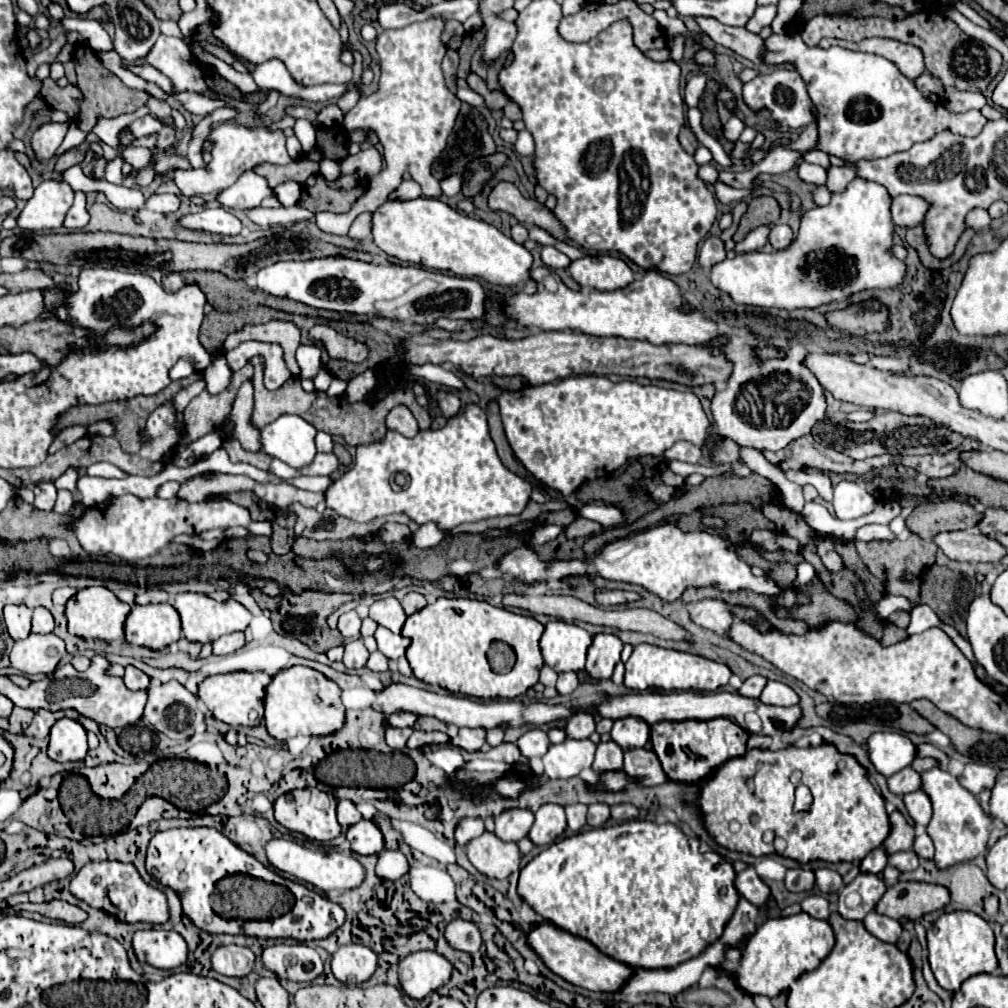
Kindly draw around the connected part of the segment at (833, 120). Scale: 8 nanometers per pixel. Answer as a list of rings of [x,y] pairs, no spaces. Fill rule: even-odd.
[[[772,34],[764,40],[760,58],[762,64],[770,66],[790,64],[802,76],[816,106],[820,136],[816,148],[852,162],[860,158],[884,158],[892,152],[908,150],[916,142],[930,140],[940,128],[952,128],[952,132],[962,136],[976,136],[988,122],[978,110],[954,114],[942,104],[924,100],[912,80],[904,78],[890,60],[876,54],[852,52],[840,46],[810,48],[800,36]]]

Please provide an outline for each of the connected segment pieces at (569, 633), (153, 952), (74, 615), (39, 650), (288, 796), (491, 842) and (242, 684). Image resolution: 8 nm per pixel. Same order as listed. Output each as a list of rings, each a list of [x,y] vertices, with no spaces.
[[[564,620],[548,622],[540,640],[542,658],[556,672],[582,670],[590,644],[592,636],[584,628]]]
[[[138,930],[132,940],[136,958],[160,970],[182,966],[188,958],[188,946],[178,932]]]
[[[90,586],[78,590],[66,604],[68,630],[86,640],[122,640],[124,620],[130,612],[130,606],[116,598],[116,594],[104,586]]]
[[[52,632],[50,634],[30,634],[28,638],[14,642],[14,648],[10,652],[10,662],[16,670],[24,674],[52,674],[66,652],[64,646],[66,646],[64,640]]]
[[[302,788],[302,790],[292,790],[282,794],[274,802],[274,812],[276,812],[276,820],[282,826],[286,826],[292,832],[300,832],[312,840],[328,842],[340,834],[340,824],[336,820],[336,800],[332,794],[322,792],[318,788]]]
[[[484,832],[466,846],[468,860],[472,866],[488,878],[508,878],[520,870],[520,852],[514,842],[502,842],[490,832]]]
[[[230,672],[208,676],[198,684],[198,698],[208,706],[214,718],[230,726],[258,726],[264,716],[264,688],[272,676],[264,672]]]

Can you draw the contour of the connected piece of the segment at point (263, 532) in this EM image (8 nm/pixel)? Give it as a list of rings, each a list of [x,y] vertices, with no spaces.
[[[260,520],[260,522],[252,522],[248,526],[248,530],[252,534],[258,534],[258,536],[270,536],[272,534],[272,520]]]

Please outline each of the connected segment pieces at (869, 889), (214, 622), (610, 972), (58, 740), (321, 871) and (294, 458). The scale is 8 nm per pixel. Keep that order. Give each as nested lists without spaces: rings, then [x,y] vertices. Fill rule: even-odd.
[[[860,872],[850,884],[844,886],[844,890],[838,894],[838,912],[842,918],[846,920],[862,920],[868,912],[874,910],[876,902],[880,900],[880,896],[886,892],[886,886],[882,882],[880,876],[876,874],[866,874],[866,872]],[[850,892],[856,892],[860,894],[862,902],[856,906],[856,908],[848,908],[846,906],[846,896]]]
[[[186,592],[186,594],[178,594],[174,598],[174,608],[178,610],[180,618],[182,618],[182,632],[188,640],[192,642],[214,642],[220,636],[228,634],[228,632],[236,632],[236,630],[246,630],[246,626],[250,624],[252,614],[236,600],[228,600],[228,602],[216,602],[206,594],[196,594],[196,592]]]
[[[550,922],[532,926],[532,930],[526,934],[526,942],[554,974],[558,974],[560,978],[564,978],[566,982],[570,982],[574,986],[582,986],[582,988],[588,988],[594,992],[616,992],[632,976],[630,966],[602,954],[588,940],[574,936]]]
[[[60,718],[50,730],[48,756],[56,762],[78,762],[88,752],[86,730],[72,718]]]
[[[274,838],[274,840],[270,840],[266,844],[266,856],[268,856],[268,862],[276,870],[292,874],[298,880],[304,880],[304,882],[316,886],[320,892],[358,888],[364,882],[364,876],[366,876],[364,866],[356,860],[356,857],[352,853],[337,851],[323,852],[316,848],[300,845],[290,839]]]
[[[284,414],[262,428],[262,450],[294,468],[304,468],[316,456],[316,432],[300,416]]]

